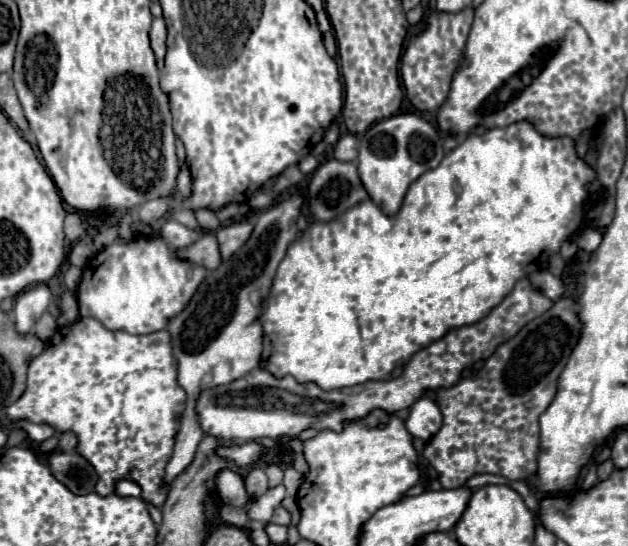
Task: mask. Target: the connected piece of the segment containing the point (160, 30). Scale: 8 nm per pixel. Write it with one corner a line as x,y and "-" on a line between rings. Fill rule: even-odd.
153,18
149,38
151,38
151,48
153,48
153,52
161,64
165,58
165,38
167,38
167,26
165,26
163,18

